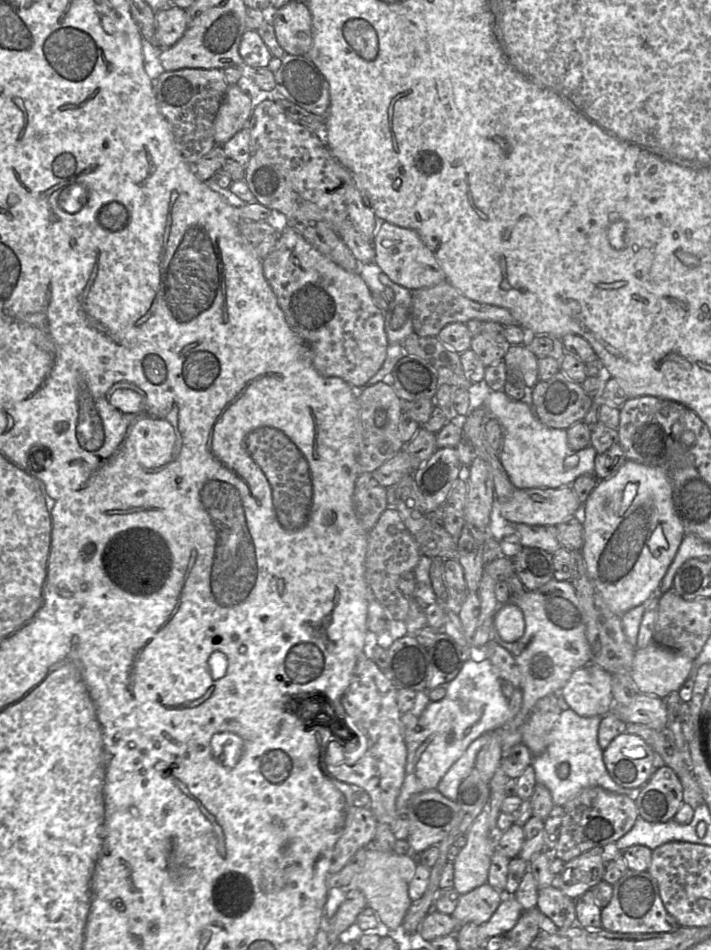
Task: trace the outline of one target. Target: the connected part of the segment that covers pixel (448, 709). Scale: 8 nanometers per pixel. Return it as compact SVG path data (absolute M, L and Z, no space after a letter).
M470 650L469 658L460 672L446 686L444 698L429 702L418 717L411 741L406 744L405 777L395 803L398 816L405 816L412 796L436 789L448 769L475 739L503 728L514 718L515 715L508 708L508 700L501 691L500 680L491 662Z

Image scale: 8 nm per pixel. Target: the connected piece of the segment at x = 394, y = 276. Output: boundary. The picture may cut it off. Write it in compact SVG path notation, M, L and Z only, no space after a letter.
M378 220L379 226L372 244L375 250L375 263L394 283L416 290L433 287L446 281L446 276L432 251L423 243L414 230Z

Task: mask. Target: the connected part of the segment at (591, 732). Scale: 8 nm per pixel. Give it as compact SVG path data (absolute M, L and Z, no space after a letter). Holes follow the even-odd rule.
M567 709L562 711L551 732L548 735L548 745L543 754L534 756L531 766L535 772L537 783L541 783L547 787L552 796L553 804L563 807L572 797L582 790L590 787L601 787L605 790L616 794L623 794L635 801L643 787L624 788L617 785L609 776L605 764L603 762L603 750L598 744L598 729L602 716L582 717L573 710ZM565 764L569 768L569 775L566 779L560 779L557 776L557 768L559 765Z

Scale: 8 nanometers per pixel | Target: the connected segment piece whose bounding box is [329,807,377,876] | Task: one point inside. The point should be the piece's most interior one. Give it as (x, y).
(361, 824)

